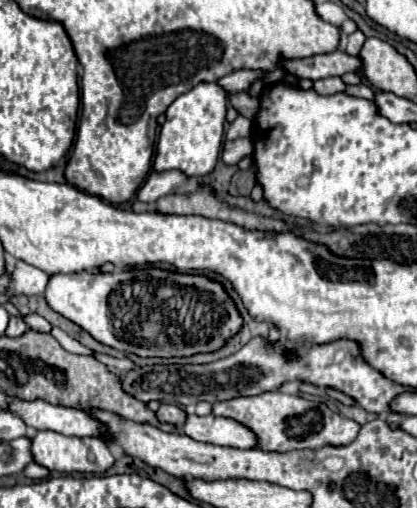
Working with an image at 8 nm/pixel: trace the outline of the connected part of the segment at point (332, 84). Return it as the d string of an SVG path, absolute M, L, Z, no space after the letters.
M327 77L327 79L319 79L313 83L313 89L321 95L333 95L333 93L339 93L339 91L345 91L345 83L341 77Z

